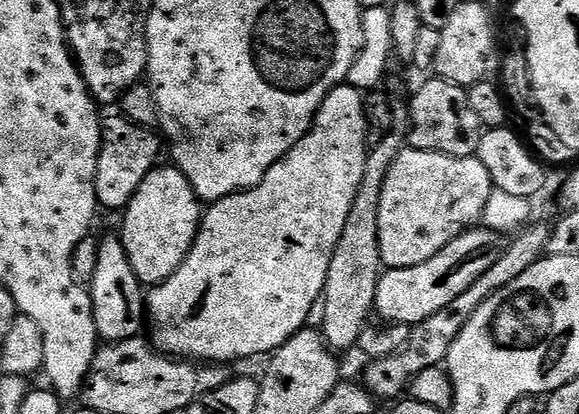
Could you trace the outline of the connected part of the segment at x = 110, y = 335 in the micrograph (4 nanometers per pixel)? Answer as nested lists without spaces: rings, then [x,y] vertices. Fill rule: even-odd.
[[[119,237],[101,240],[96,250],[96,267],[92,270],[90,293],[96,333],[105,343],[121,342],[141,333],[140,325],[146,322],[146,290],[134,268],[130,268],[126,248]]]

